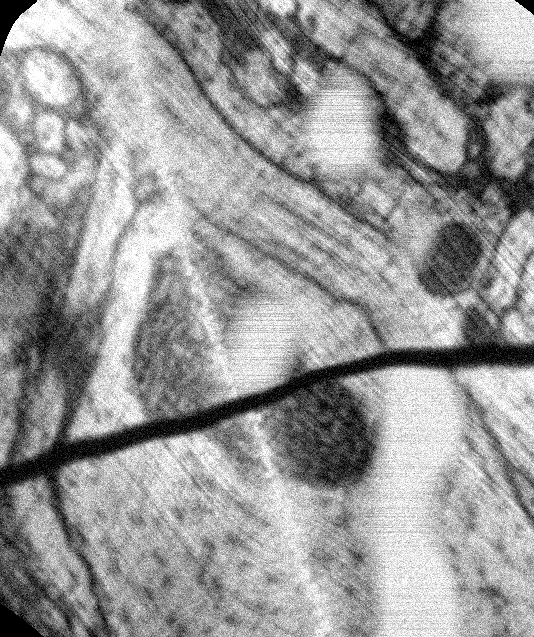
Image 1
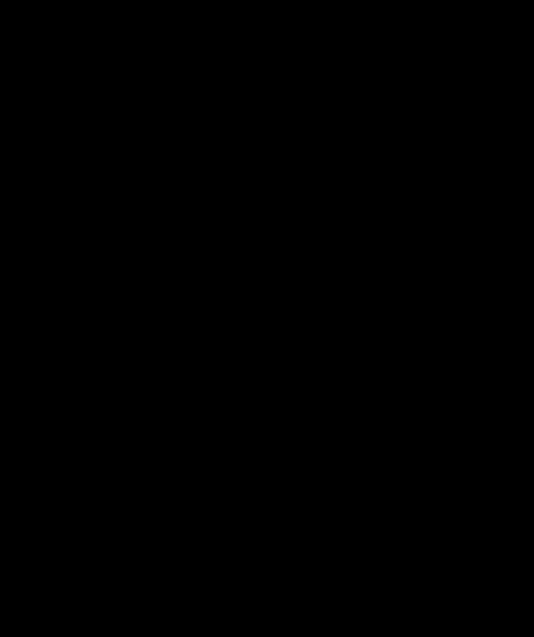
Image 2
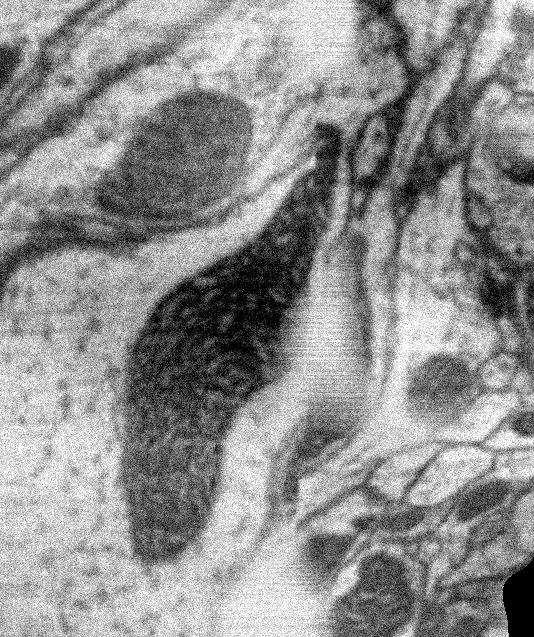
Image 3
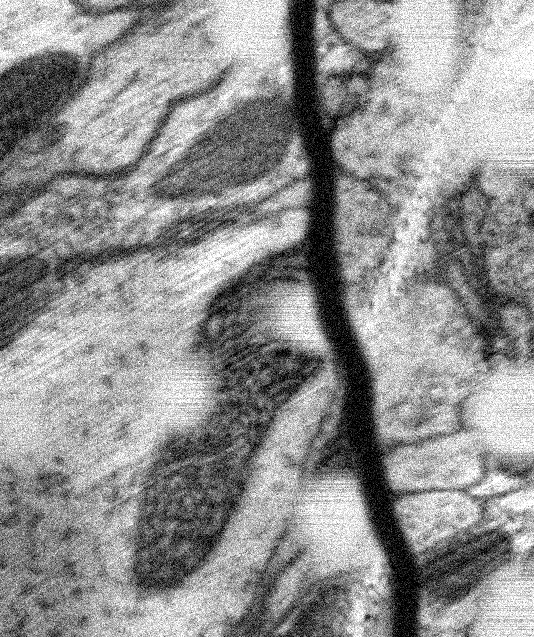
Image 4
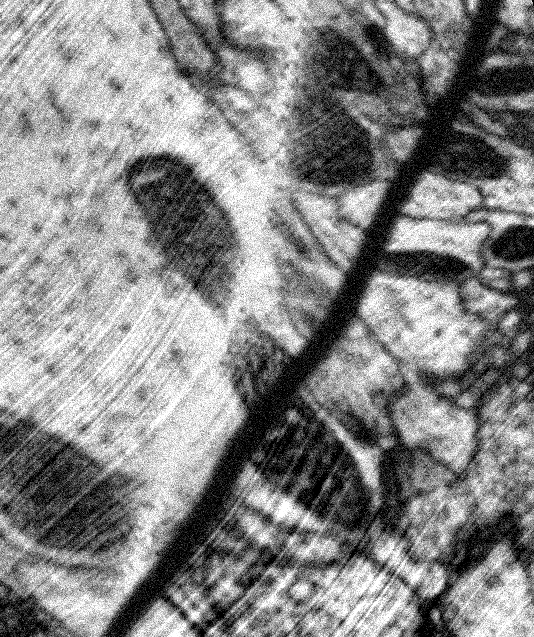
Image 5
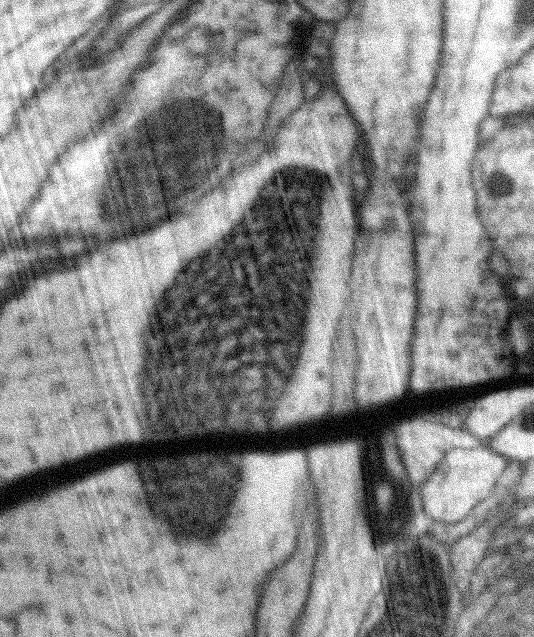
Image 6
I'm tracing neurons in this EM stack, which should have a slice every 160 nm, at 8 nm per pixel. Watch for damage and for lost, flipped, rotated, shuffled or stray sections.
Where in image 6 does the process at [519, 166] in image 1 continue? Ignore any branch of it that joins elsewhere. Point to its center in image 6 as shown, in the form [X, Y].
[497, 407]

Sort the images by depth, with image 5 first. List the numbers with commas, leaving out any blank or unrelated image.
5, 4, 3, 6, 1

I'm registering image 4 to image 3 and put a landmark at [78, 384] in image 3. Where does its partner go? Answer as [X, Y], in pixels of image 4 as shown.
[115, 370]

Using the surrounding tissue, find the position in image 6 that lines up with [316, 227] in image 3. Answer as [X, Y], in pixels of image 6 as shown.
[309, 263]

